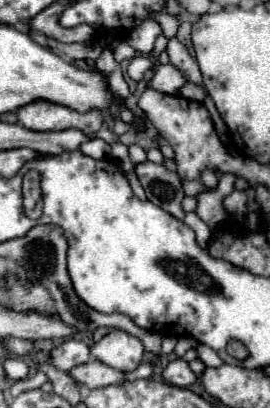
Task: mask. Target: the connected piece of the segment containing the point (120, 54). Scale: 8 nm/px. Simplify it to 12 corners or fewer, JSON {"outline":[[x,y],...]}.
{"outline":[[126,41],[112,51],[118,63],[132,59],[136,51]]}

